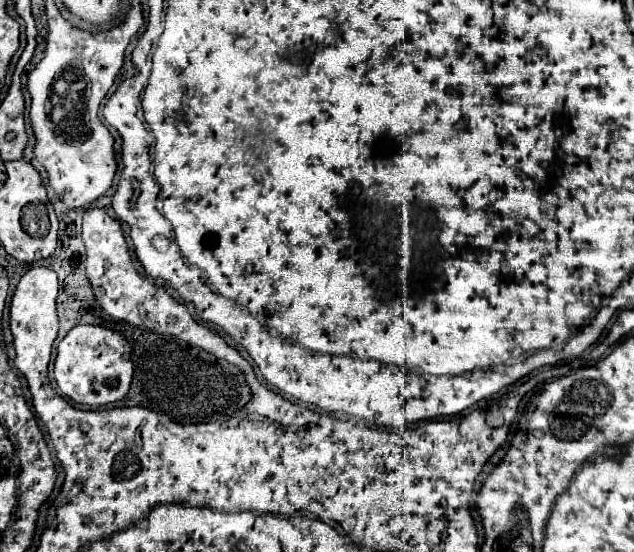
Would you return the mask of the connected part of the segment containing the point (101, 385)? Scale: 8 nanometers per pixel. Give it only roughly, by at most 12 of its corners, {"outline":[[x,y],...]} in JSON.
{"outline":[[74,326],[58,344],[64,396],[104,406],[128,394],[126,338]]}

